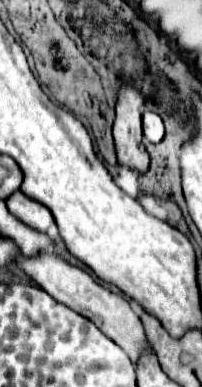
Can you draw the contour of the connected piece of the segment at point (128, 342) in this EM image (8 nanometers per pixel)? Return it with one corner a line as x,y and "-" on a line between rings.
48,250
46,254
36,254
34,258
24,258
22,254
18,256
16,262
30,278
34,278
38,282
38,286
42,290
46,290
50,296
54,296
58,302
66,304
68,308
72,308
74,312
82,314
84,318
92,320
96,324
96,328
100,328
110,340
114,340
118,346
122,346
122,350
130,356
132,364
136,364
140,360
140,356
146,352
148,348
148,338
144,332
144,326
140,322
140,318
136,316
136,312
132,310
130,302
120,296
110,292
108,288
100,286
90,274
86,274
84,270
70,266
68,262
64,262
62,258
58,258
52,250

